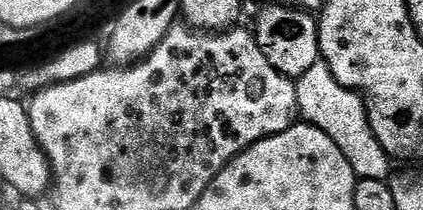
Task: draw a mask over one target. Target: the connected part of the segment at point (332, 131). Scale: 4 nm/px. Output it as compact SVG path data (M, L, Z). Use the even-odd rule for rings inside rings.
M320 63L309 67L309 71L305 71L305 75L295 81L295 90L299 104L298 116L306 124L325 131L325 135L329 135L329 139L333 139L333 143L341 147L341 155L349 159L349 167L353 167L356 178L381 181L392 172L392 158L387 156L381 143L377 143L377 135L373 135L373 127L367 118L363 98L352 89L337 83L337 79L328 71L326 65Z

